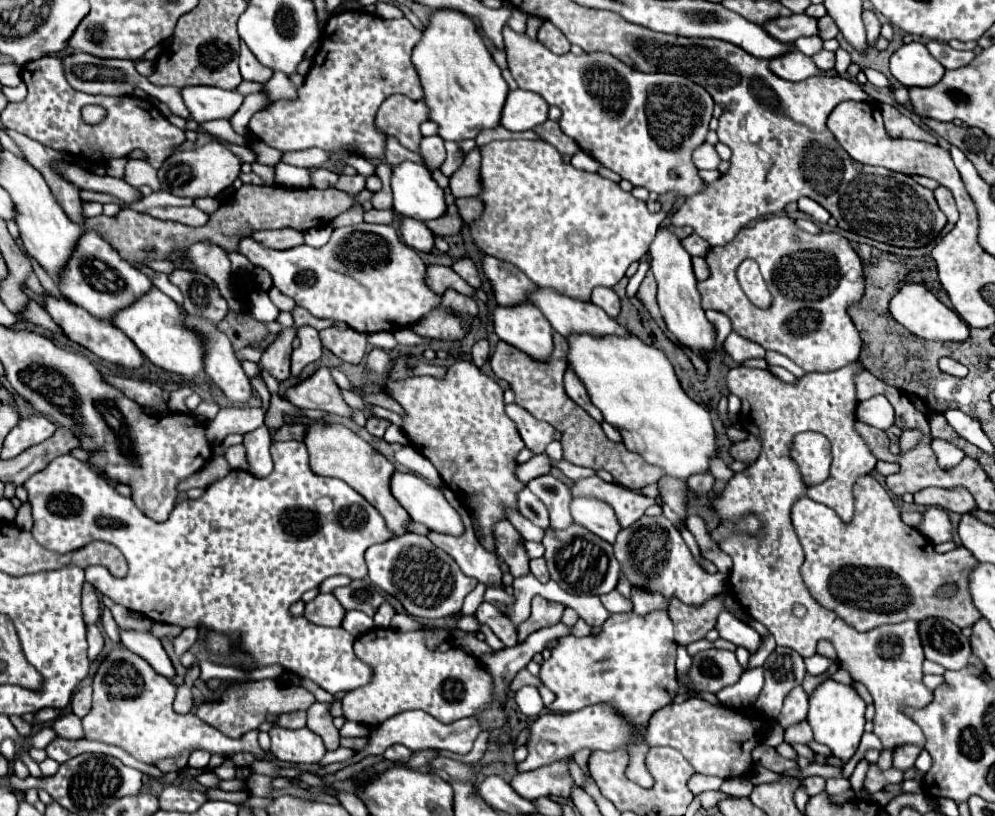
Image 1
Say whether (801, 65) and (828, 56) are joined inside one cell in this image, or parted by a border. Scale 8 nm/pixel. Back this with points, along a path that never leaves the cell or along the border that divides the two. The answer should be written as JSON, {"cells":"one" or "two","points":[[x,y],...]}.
{"cells":"two","points":[[811,57],[812,61],[816,64],[816,67],[818,67],[818,69],[821,69],[822,71],[829,71],[834,68]]}

